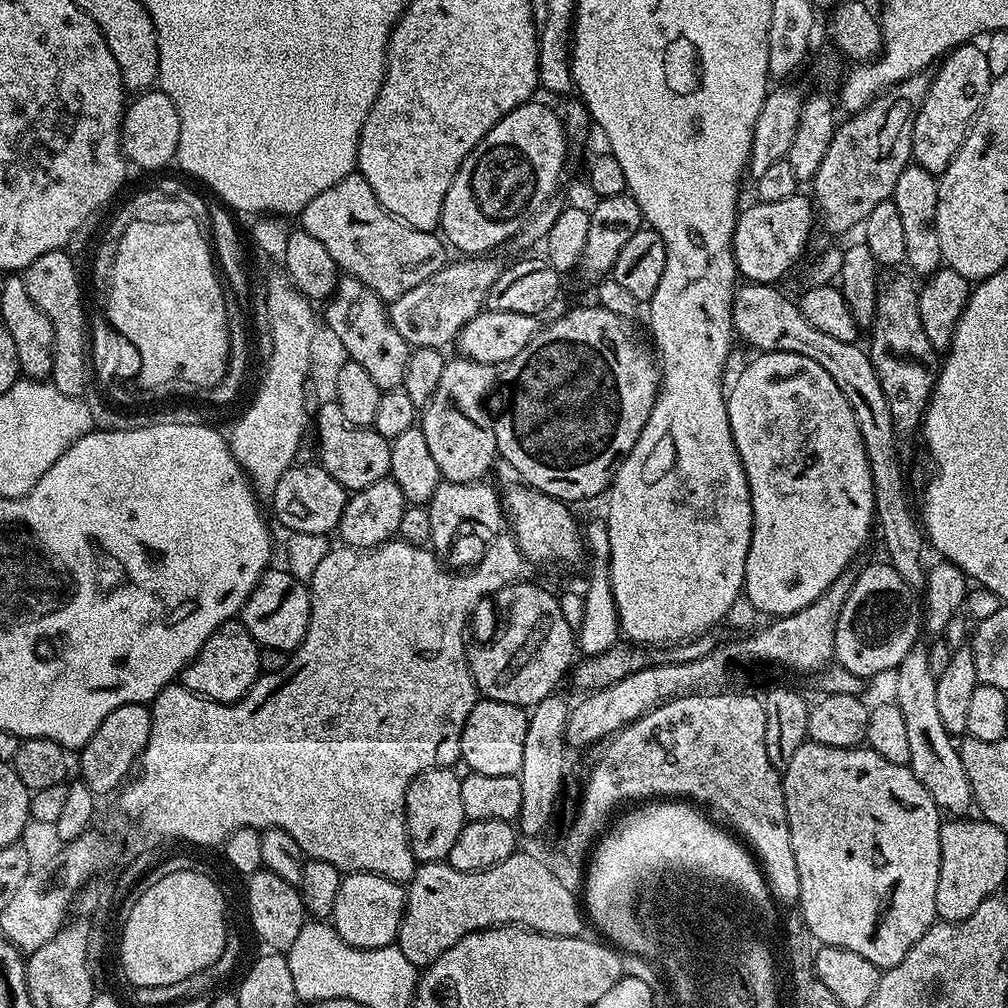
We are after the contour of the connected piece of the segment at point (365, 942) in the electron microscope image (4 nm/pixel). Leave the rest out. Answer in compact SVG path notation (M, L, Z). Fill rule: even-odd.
M353 872L340 881L330 923L338 935L355 948L386 948L395 945L404 917L405 895L403 883L373 872Z

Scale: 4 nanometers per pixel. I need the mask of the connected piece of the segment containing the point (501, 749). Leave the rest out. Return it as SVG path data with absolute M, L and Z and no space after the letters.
M477 699L474 710L470 710L470 718L466 718L466 726L462 730L460 760L468 763L467 767L478 774L517 775L522 766L528 720L529 713L517 704Z

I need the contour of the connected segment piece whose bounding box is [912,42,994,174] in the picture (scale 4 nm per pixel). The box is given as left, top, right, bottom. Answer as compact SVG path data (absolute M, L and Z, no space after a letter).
M976 42L952 49L943 57L942 63L944 65L932 76L932 85L922 102L922 110L918 110L916 115L912 139L912 160L933 174L947 170L958 154L994 79L986 62L984 48Z

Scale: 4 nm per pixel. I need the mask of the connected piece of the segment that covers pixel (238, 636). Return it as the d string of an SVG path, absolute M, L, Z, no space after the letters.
M239 619L227 620L218 630L214 630L214 634L210 634L210 638L206 638L202 650L198 650L192 662L184 667L178 680L197 696L205 696L219 704L233 704L248 693L257 676L261 675L260 655L262 649L250 630L246 630Z

